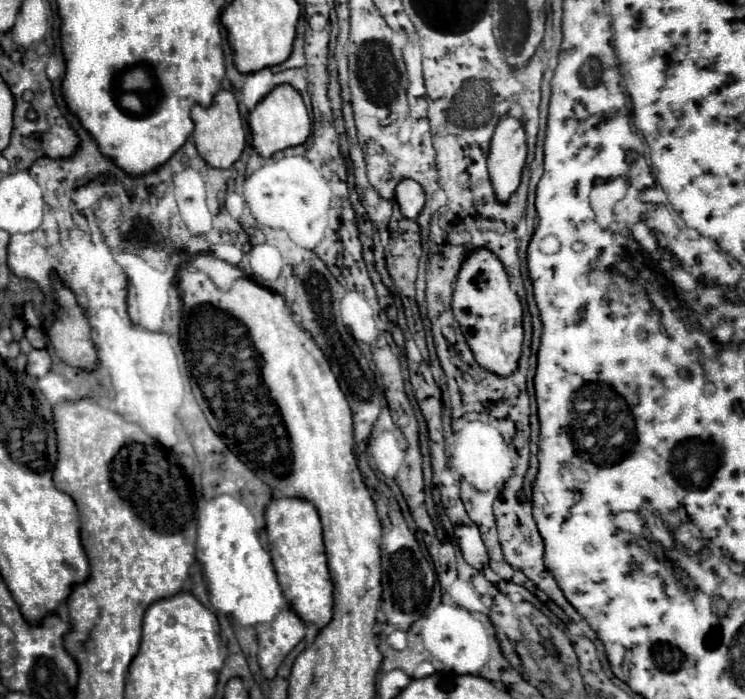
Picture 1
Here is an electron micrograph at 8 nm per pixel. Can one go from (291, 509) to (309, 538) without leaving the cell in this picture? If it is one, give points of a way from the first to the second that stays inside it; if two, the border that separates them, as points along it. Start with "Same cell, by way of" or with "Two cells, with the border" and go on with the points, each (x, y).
Same cell, by way of (296, 525)

